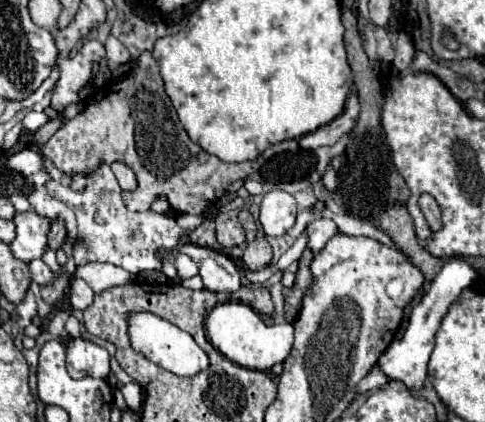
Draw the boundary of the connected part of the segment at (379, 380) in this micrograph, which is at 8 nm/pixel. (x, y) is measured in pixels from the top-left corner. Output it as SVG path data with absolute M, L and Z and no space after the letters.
M373 367L373 369L369 371L369 375L367 375L365 379L361 379L361 383L357 385L357 395L363 395L363 393L369 391L369 389L377 389L377 387L381 387L383 383L387 383L387 377L385 377L377 367Z

